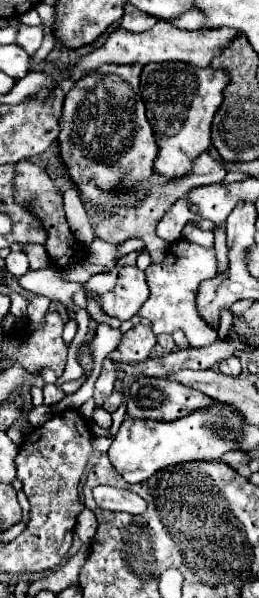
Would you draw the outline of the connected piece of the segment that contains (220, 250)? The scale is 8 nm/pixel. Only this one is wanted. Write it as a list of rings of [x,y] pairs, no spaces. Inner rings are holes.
[[[222,223],[220,227],[214,229],[214,249],[218,262],[218,272],[226,270],[228,267],[228,246],[226,243],[226,223]]]

